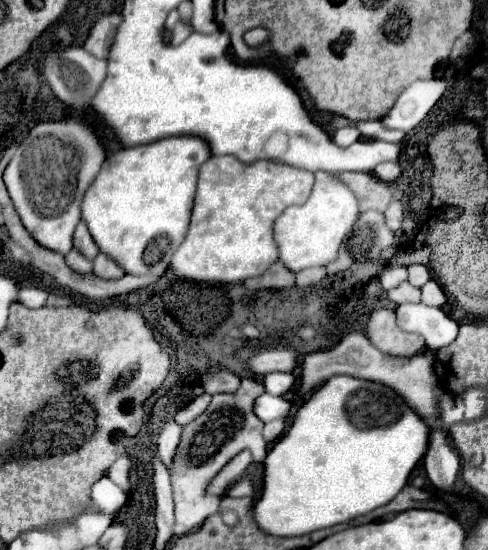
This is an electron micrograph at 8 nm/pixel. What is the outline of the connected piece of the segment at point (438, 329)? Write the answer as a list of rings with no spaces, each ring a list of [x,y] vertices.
[[[422,302],[400,304],[396,308],[396,316],[400,328],[406,332],[422,334],[424,328],[426,347],[434,351],[448,346],[458,335],[459,325],[456,321],[448,318],[440,308],[432,308]]]

